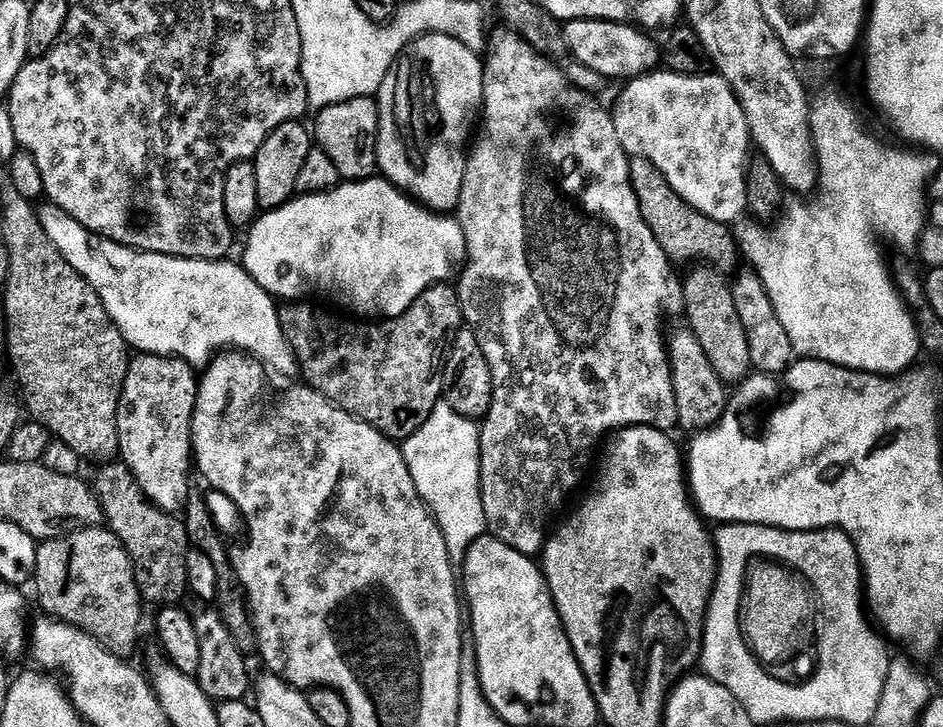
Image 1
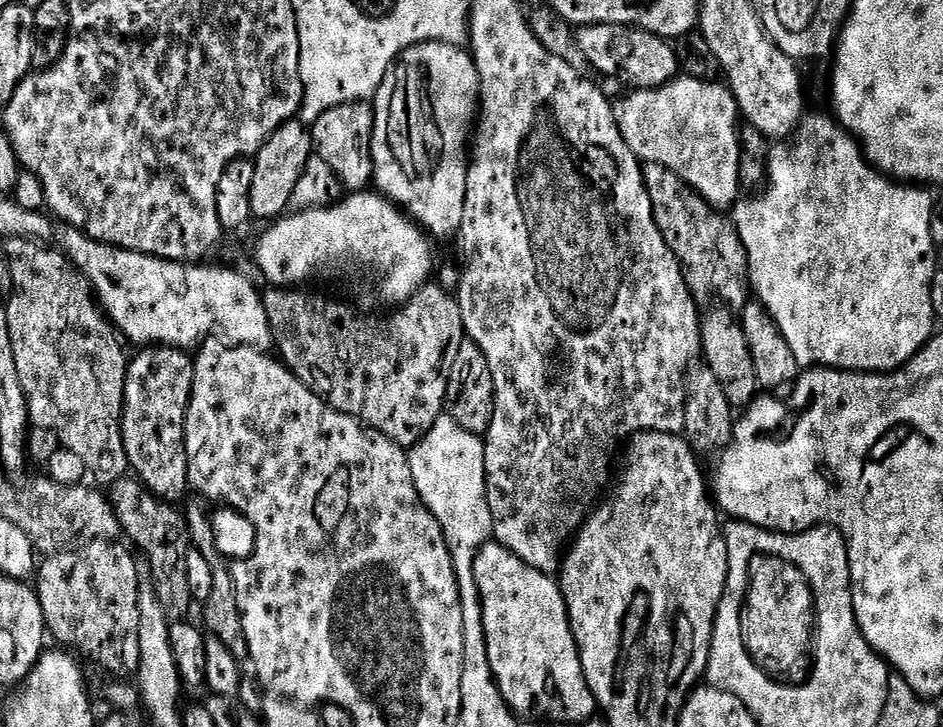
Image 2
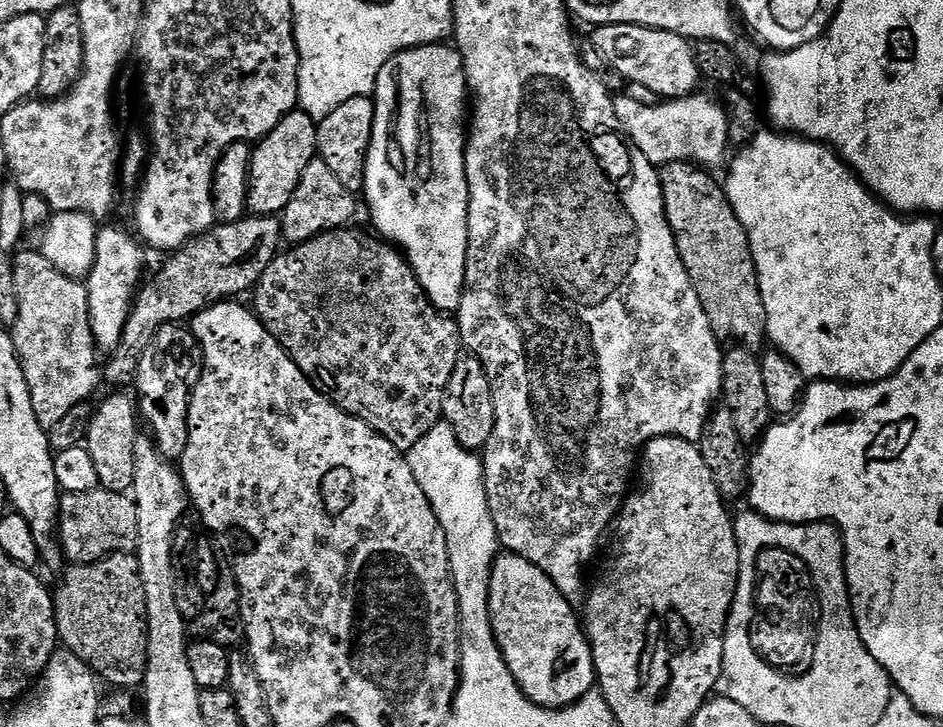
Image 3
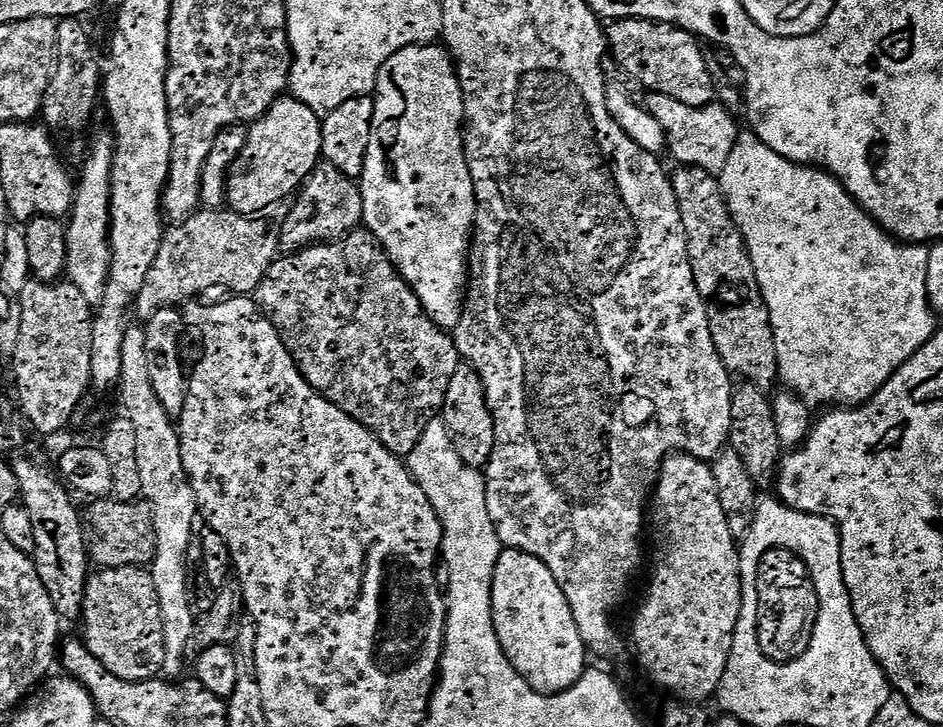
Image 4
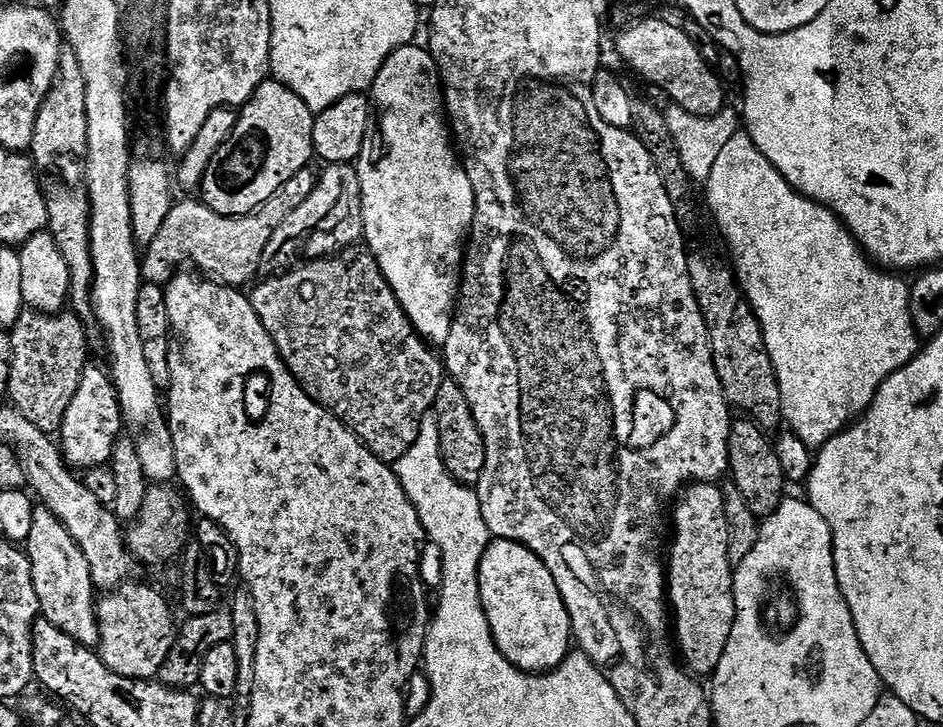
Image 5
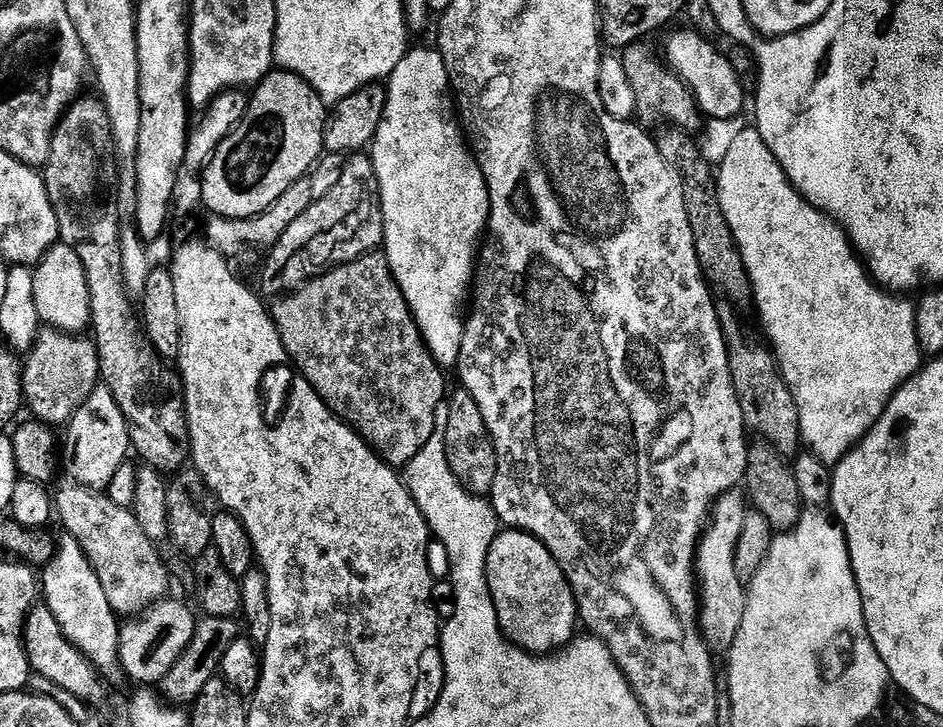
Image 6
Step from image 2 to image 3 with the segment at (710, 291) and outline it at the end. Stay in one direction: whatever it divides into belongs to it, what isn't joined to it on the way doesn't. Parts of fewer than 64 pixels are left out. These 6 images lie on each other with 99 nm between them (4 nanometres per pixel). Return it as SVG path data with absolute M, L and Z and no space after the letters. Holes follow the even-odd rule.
M686 160L661 164L658 171L670 230L676 239L682 266L686 266L686 274L690 274L694 290L698 290L698 302L702 302L702 310L706 310L706 318L710 322L712 333L721 342L732 340L728 342L749 350L759 349L759 344L765 343L768 335L766 306L762 306L762 294L758 286L748 235L742 222L738 222L738 214L734 214L721 181L719 179L716 181L711 171Z

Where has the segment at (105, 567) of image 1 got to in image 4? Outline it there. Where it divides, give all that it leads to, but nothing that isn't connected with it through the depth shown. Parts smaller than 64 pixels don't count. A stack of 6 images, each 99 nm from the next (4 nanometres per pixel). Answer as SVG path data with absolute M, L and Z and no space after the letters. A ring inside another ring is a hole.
M122 566L121 568L102 568L89 575L84 585L84 644L118 678L126 682L142 682L157 679L163 673L166 662L166 646L162 634L162 614L158 606L158 590L154 590L154 578L147 567Z

